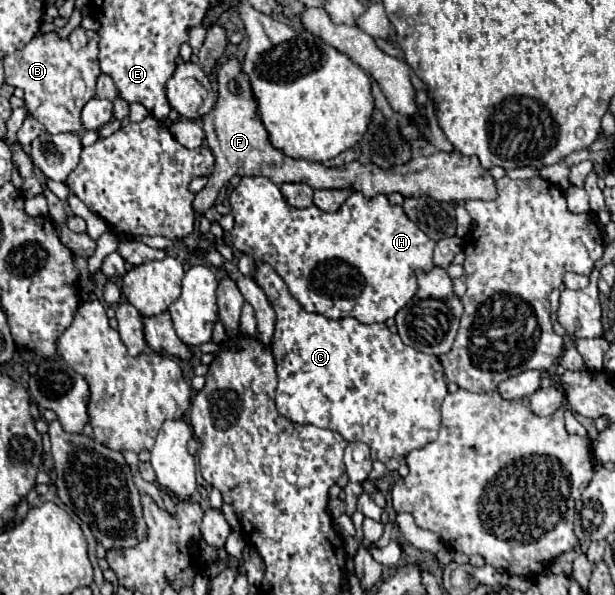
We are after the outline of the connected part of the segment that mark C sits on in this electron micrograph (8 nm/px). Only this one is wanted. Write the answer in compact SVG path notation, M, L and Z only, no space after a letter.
M266 263L258 265L258 275L256 275L256 283L264 289L264 293L268 295L274 311L276 311L276 331L274 331L274 339L272 339L272 351L276 357L276 373L278 373L278 387L276 387L276 405L280 415L284 415L286 419L300 423L300 425L314 425L314 427L324 427L330 431L338 431L346 441L362 441L370 447L372 459L378 461L388 461L388 459L400 459L406 457L410 451L414 449L422 449L424 445L428 445L430 441L434 441L438 437L438 429L440 429L440 405L444 401L444 397L448 395L446 389L446 381L444 381L444 371L442 371L442 363L436 355L428 355L422 351L416 351L414 347L408 347L400 341L398 335L390 333L388 327L384 323L358 323L356 319L348 317L348 319L326 319L324 315L318 313L306 313L300 303L296 303L296 299L292 299L286 283L280 279L280 275L276 275L276 271L272 267L268 267Z

